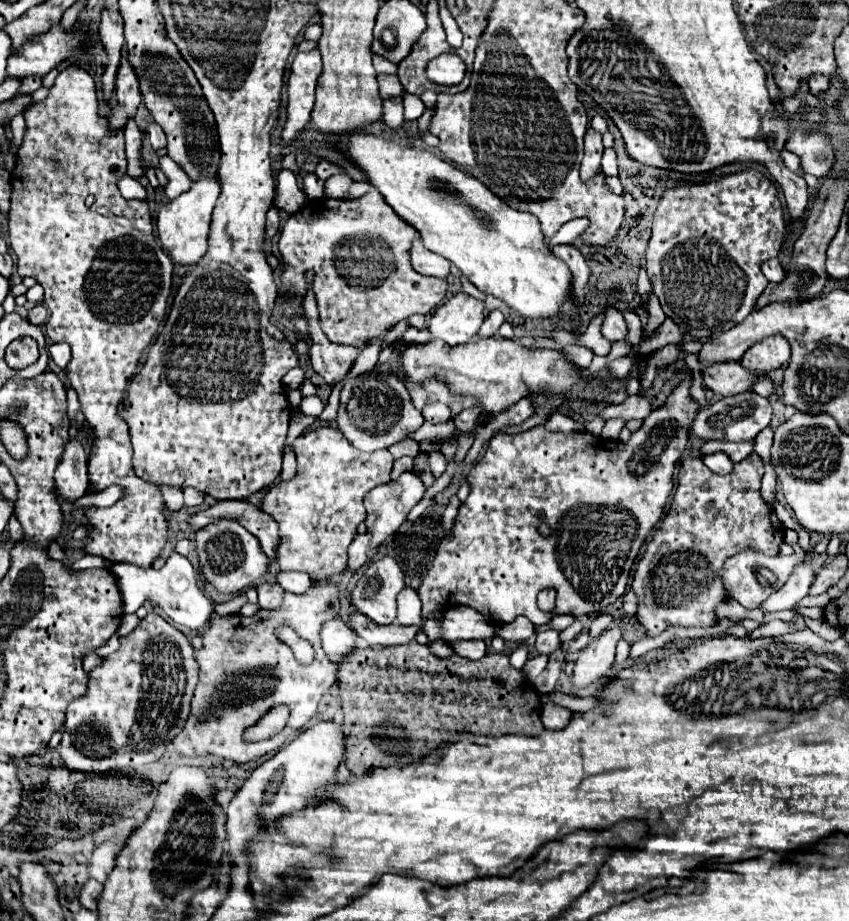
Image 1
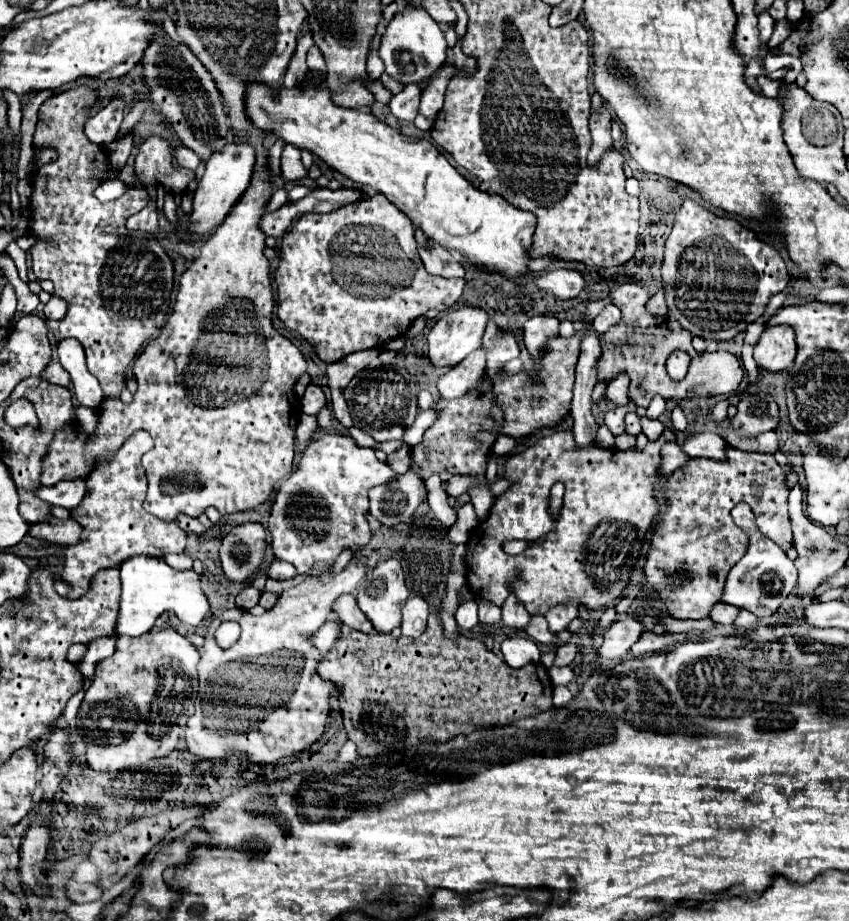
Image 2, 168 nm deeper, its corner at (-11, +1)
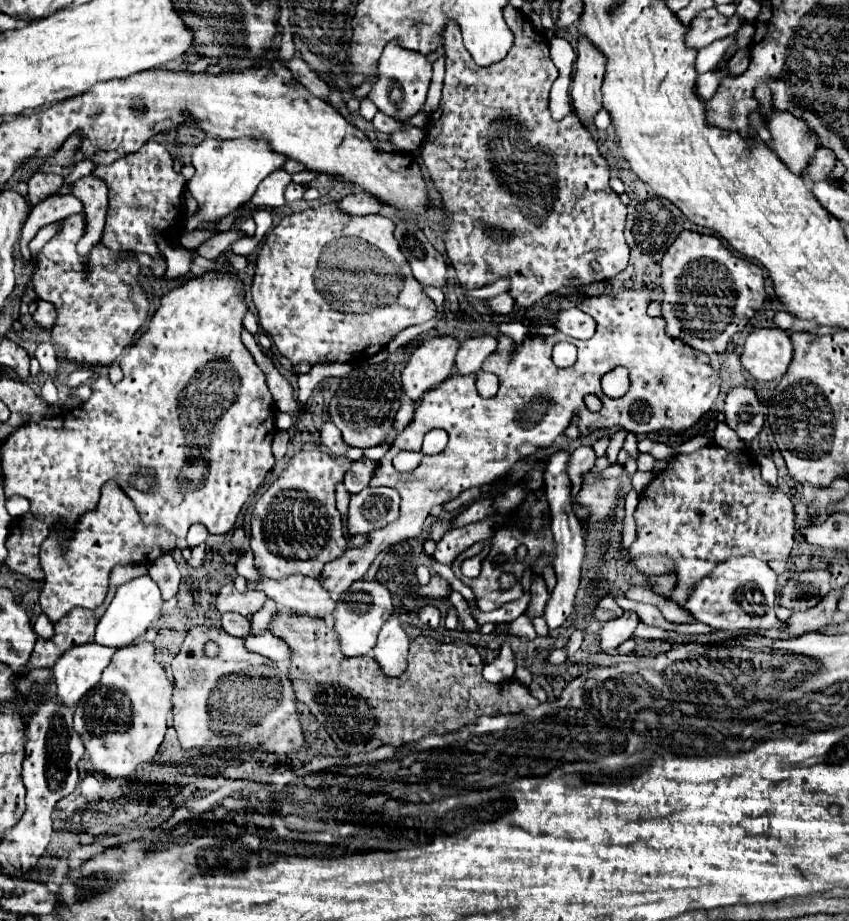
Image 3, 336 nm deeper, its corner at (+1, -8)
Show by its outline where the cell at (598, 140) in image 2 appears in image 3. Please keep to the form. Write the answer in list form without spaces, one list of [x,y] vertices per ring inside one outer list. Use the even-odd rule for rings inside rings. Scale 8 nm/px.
[[[577,39],[575,77],[571,83],[571,99],[581,121],[593,119],[601,109],[601,83],[605,75],[605,55],[587,39]]]

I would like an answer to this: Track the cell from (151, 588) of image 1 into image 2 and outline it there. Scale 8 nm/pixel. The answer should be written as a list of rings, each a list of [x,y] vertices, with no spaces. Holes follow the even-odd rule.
[[[133,556],[121,564],[121,610],[117,618],[117,634],[141,636],[151,630],[155,618],[165,612],[175,612],[177,618],[187,626],[199,626],[211,606],[201,588],[201,574],[191,570],[175,570],[163,558]]]

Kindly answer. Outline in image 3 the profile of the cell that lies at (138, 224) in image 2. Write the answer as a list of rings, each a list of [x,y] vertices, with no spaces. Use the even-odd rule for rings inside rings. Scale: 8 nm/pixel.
[[[147,141],[139,151],[111,163],[111,165],[95,165],[93,175],[107,183],[109,187],[109,209],[107,209],[107,223],[101,243],[111,251],[135,251],[147,253],[153,257],[149,265],[155,277],[163,277],[167,263],[163,253],[159,251],[157,237],[179,235],[181,227],[177,227],[183,219],[183,191],[187,179],[181,173],[173,171],[173,159],[167,149],[157,141]]]

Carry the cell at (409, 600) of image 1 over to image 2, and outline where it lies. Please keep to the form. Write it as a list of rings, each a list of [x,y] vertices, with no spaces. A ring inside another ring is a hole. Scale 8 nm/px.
[[[411,596],[403,606],[403,624],[401,632],[403,636],[417,638],[425,632],[429,616],[429,604],[421,596]]]

